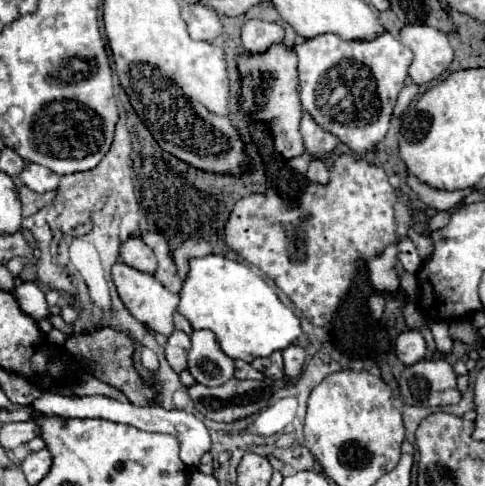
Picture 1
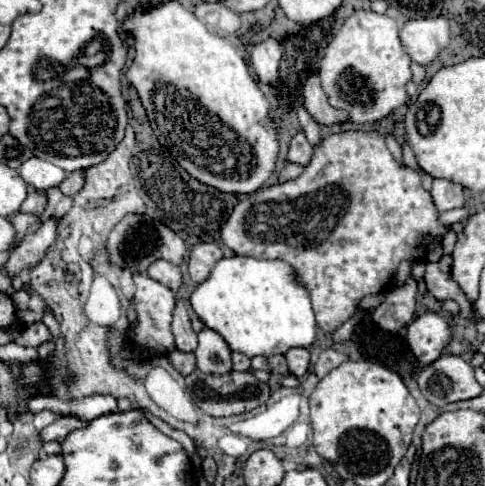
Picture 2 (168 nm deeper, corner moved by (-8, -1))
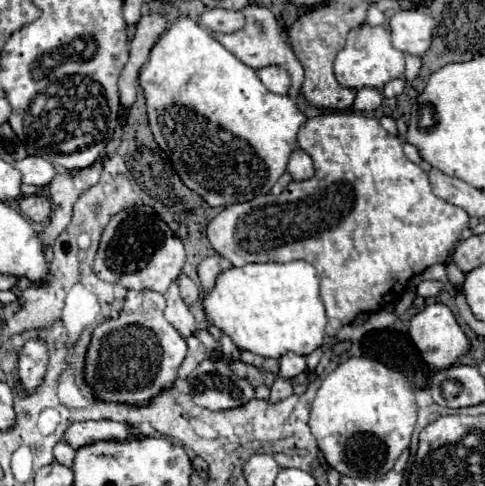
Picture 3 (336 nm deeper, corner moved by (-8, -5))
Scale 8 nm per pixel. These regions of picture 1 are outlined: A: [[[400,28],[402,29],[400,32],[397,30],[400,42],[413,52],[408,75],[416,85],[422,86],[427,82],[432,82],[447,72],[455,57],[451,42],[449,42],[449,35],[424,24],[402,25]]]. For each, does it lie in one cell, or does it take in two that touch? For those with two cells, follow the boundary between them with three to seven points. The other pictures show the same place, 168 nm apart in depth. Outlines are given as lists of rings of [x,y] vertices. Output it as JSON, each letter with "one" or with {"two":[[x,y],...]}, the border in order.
{"A":"one"}

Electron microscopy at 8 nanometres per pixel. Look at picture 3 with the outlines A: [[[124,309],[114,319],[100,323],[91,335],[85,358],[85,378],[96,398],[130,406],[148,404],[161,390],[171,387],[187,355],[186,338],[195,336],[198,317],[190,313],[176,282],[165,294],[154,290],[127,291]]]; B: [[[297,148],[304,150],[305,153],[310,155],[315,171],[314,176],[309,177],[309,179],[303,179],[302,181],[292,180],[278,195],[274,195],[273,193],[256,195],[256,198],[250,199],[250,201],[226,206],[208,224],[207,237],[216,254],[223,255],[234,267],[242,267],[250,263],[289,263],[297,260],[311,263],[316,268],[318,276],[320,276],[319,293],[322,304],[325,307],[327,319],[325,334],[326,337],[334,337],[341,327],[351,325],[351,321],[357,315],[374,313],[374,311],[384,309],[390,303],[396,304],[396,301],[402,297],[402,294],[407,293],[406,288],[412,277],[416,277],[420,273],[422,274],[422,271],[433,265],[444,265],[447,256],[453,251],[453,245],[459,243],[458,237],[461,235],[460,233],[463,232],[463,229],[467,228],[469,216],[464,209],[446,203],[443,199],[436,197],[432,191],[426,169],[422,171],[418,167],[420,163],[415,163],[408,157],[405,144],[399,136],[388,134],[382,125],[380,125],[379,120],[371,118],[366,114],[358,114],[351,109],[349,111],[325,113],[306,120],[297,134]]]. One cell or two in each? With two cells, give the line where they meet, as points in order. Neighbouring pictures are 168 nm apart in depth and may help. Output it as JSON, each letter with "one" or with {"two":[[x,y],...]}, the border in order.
{"A":{"two":[[165,294],[164,317],[185,339]]},"B":"one"}

